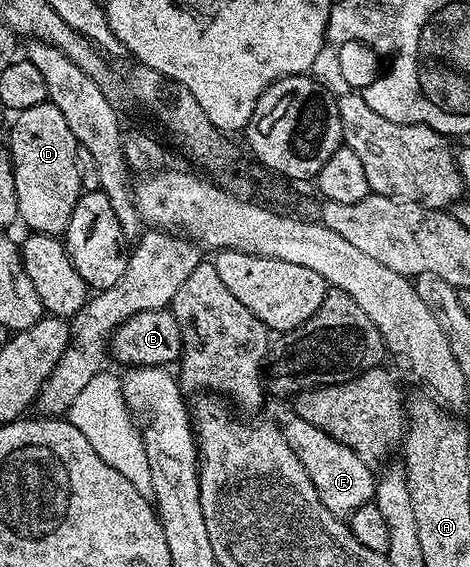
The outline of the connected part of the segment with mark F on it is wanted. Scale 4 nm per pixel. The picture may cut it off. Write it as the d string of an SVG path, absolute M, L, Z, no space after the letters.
M291 416L291 421L284 425L286 442L304 465L308 479L320 495L320 503L328 507L334 516L342 519L355 513L362 505L368 505L374 499L376 473L367 462L361 461L344 443L330 437L320 427L308 423L302 417Z

